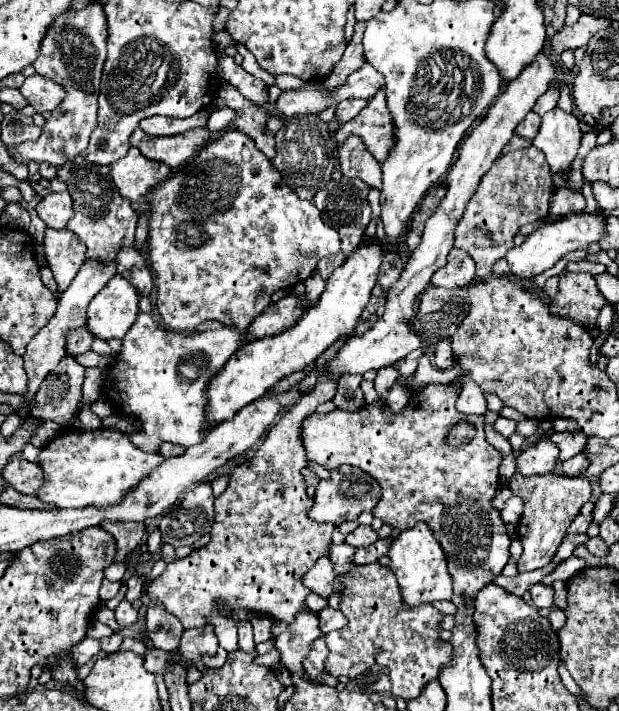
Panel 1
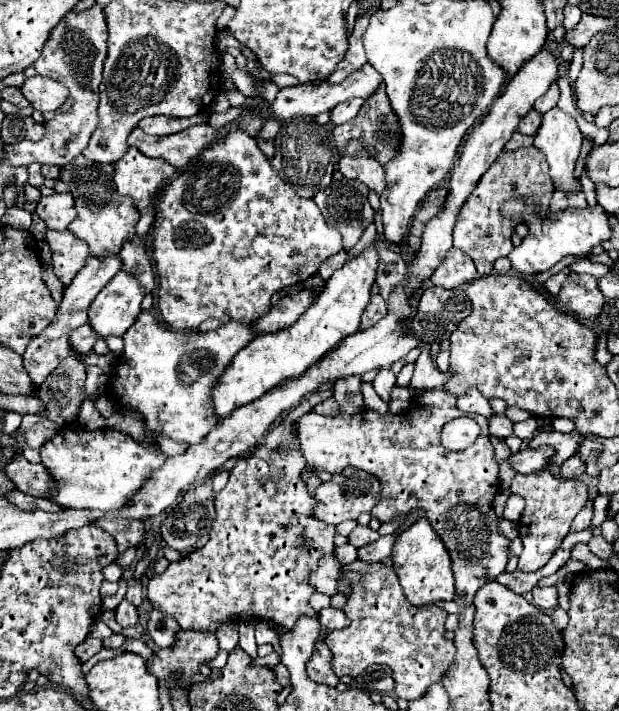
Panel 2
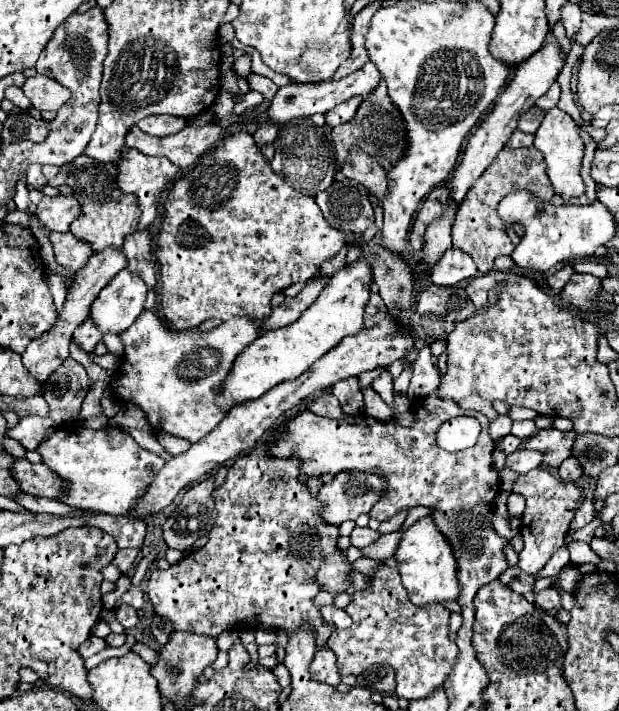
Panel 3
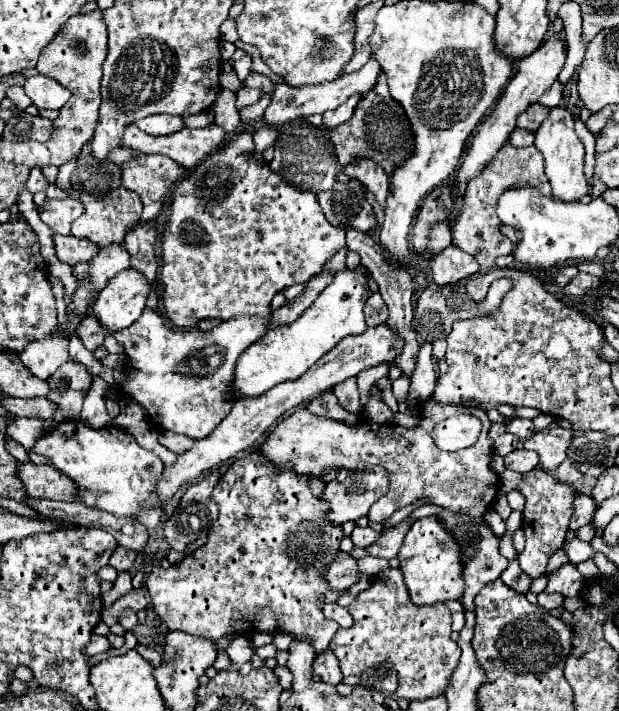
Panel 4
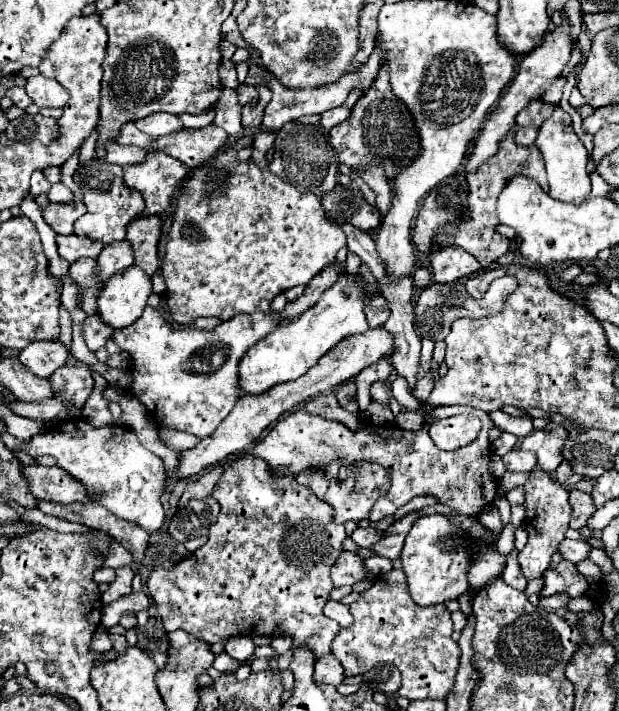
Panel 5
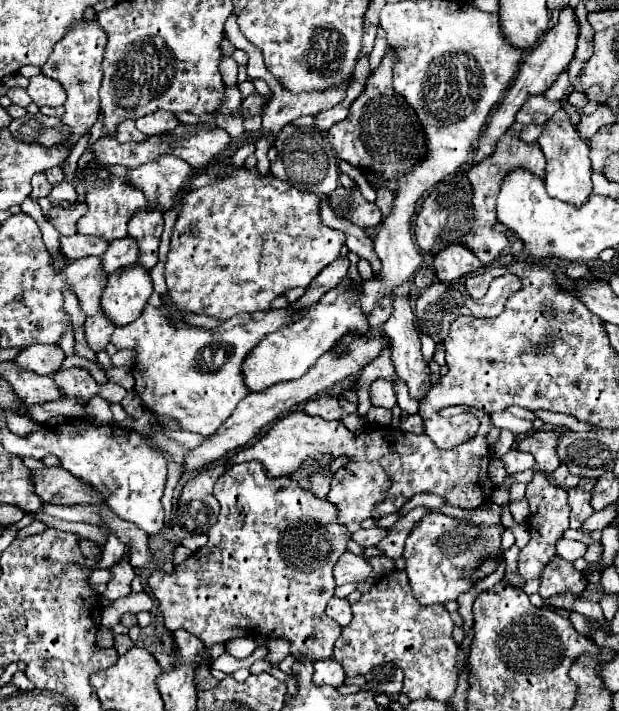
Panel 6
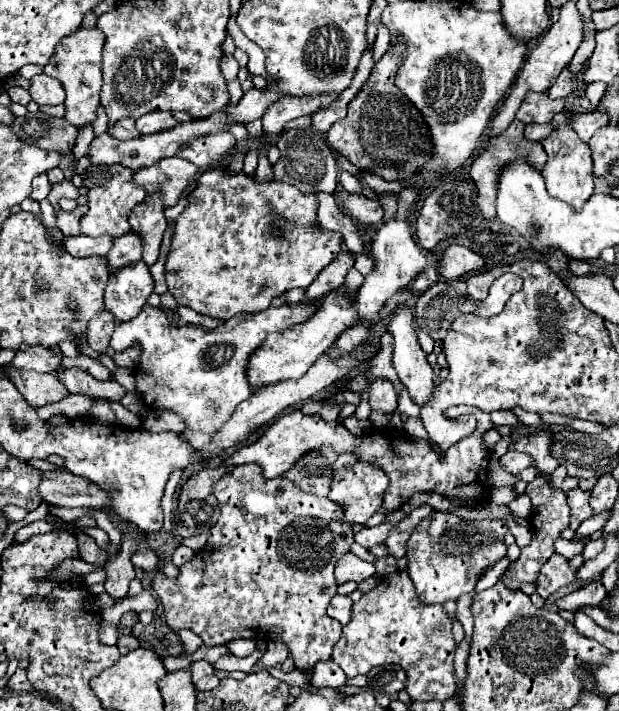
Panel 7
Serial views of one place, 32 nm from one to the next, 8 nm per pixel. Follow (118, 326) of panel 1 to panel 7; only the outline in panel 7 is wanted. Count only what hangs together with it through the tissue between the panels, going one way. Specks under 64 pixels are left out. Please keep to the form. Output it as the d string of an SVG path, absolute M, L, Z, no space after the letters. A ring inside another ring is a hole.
M136 262L128 268L120 268L108 278L104 292L104 308L116 322L126 322L146 306L148 296L154 292L154 280L150 268Z

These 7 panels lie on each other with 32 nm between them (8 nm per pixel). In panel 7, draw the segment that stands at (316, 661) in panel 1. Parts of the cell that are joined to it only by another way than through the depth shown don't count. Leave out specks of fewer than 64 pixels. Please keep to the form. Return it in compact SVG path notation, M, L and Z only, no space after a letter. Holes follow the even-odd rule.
M326 660L314 666L312 672L312 686L320 688L320 686L332 686L332 688L342 688L346 684L346 674L344 670L334 662L334 660Z

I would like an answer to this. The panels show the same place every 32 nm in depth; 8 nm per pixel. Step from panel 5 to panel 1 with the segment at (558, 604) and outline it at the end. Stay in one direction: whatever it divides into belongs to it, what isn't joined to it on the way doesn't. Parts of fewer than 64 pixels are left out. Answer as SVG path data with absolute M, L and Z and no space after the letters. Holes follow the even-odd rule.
M534 584L530 588L530 594L532 594L532 600L538 608L552 608L554 606L554 592L552 588L544 586L544 584Z

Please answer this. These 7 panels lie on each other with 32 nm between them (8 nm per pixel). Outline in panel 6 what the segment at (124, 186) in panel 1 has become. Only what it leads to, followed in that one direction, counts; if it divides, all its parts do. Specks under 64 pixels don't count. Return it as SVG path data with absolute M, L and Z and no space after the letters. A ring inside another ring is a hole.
M162 154L148 164L128 168L126 176L134 188L144 192L148 210L158 208L160 212L166 212L172 208L174 196L186 188L186 184L190 184L194 168L172 154Z

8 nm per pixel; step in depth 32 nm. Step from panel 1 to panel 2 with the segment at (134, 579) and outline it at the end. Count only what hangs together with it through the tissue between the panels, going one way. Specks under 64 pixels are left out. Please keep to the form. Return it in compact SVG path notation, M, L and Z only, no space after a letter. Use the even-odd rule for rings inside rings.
M134 578L128 580L126 600L132 602L134 606L140 606L140 604L142 604L142 584L140 584L140 580L134 580Z

